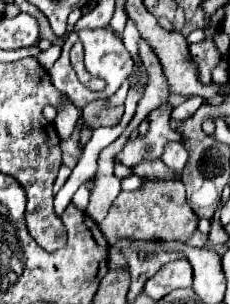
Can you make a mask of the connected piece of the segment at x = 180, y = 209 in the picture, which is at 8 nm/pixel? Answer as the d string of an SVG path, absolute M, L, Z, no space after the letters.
M141 178L143 186L135 192L121 192L111 204L105 220L99 224L107 242L113 244L117 238L153 238L153 240L181 240L187 242L197 230L197 216L185 200L185 186L181 178L167 182L151 182L151 178Z

